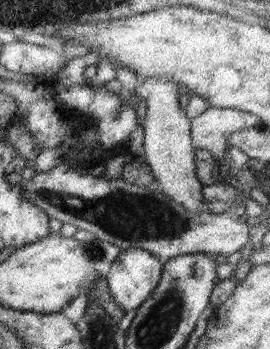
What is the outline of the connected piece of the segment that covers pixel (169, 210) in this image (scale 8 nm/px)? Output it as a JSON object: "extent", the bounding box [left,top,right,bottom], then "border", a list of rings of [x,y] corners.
{"extent":[17,162,254,263],"border":[[[66,162],[47,172],[27,172],[27,175],[23,177],[17,183],[22,188],[22,196],[44,210],[49,218],[91,232],[96,235],[97,239],[116,244],[123,250],[130,248],[146,250],[163,263],[176,256],[194,253],[205,253],[212,256],[224,254],[227,257],[244,249],[254,232],[254,229],[246,224],[245,217],[237,216],[233,209],[224,213],[209,213],[205,210],[200,214],[194,214],[182,204],[178,204],[176,200],[172,200],[168,194],[164,194],[161,189],[132,184],[132,182],[126,182],[122,176],[117,178],[94,177],[86,173],[82,167],[71,167]]]}

